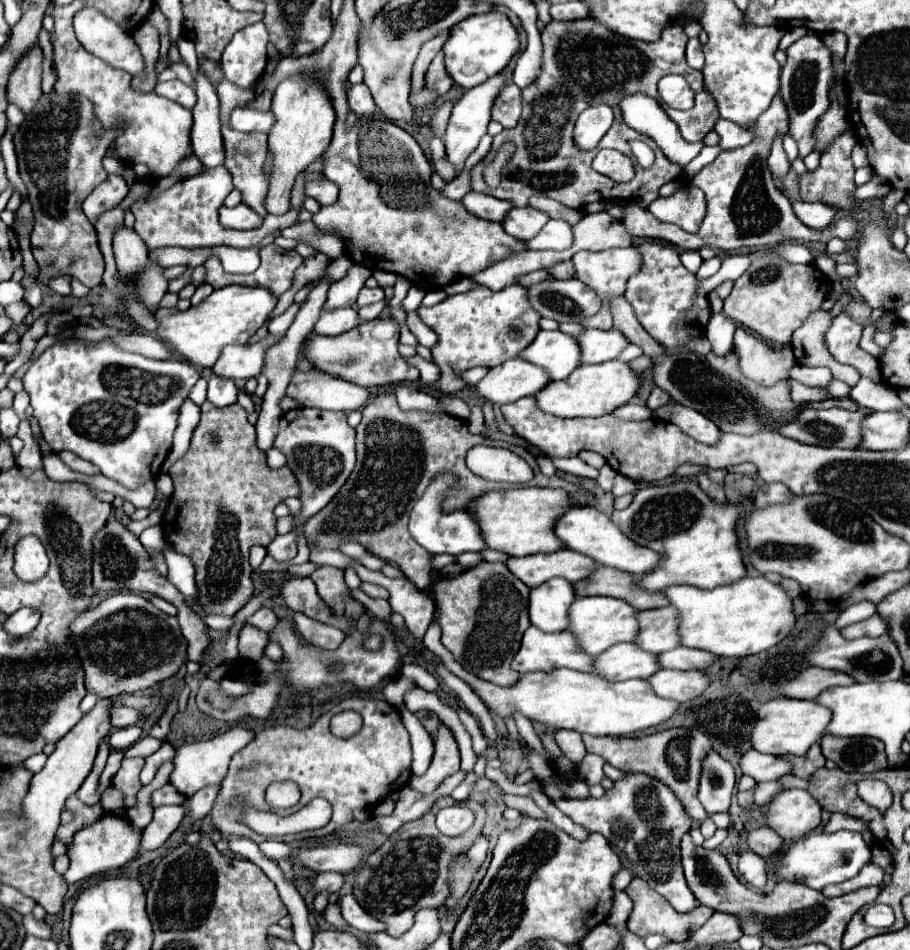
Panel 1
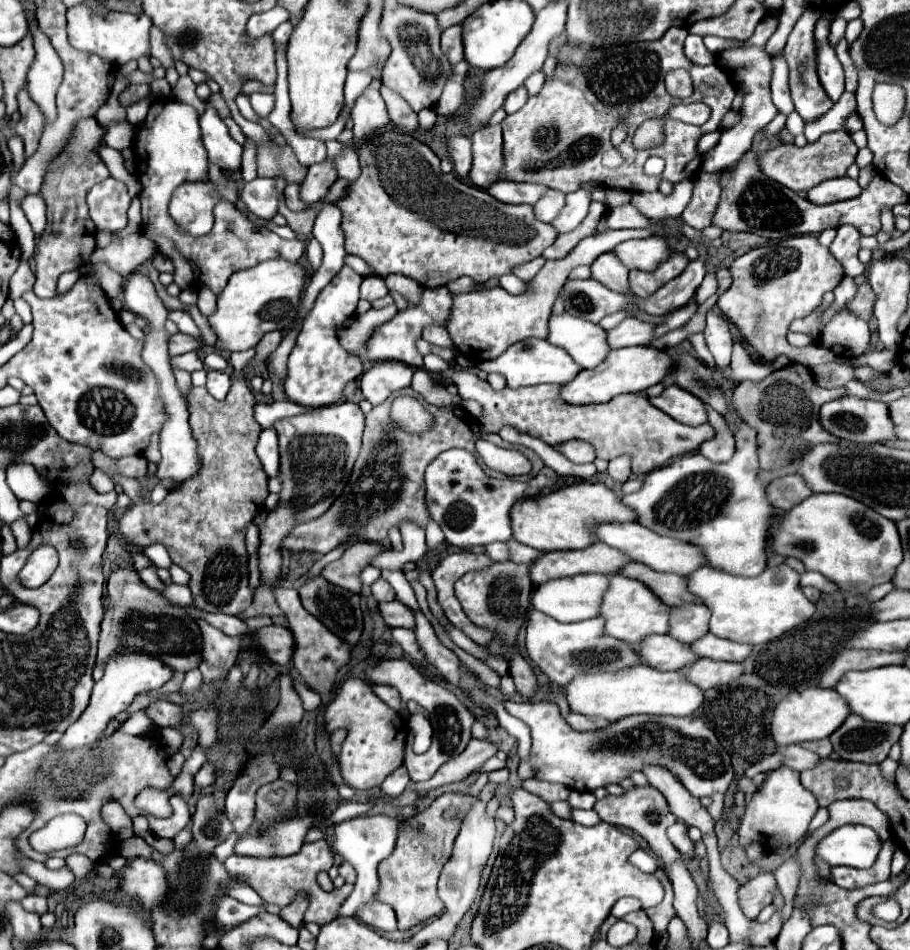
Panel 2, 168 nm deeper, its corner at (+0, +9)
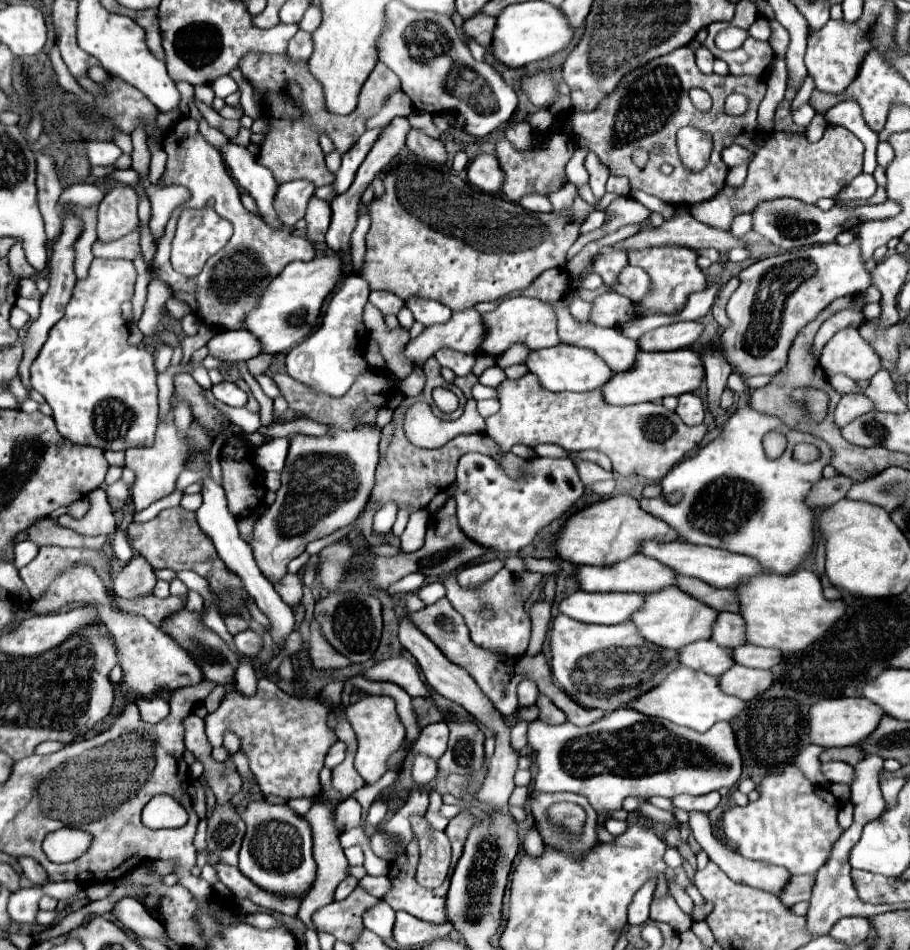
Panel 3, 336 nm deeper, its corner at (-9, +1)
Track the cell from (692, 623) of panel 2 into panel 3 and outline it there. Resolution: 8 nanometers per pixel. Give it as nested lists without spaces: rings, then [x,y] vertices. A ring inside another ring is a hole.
[[[720,613],[712,627],[712,641],[716,641],[720,647],[738,647],[746,643],[744,639],[744,623],[738,613]]]

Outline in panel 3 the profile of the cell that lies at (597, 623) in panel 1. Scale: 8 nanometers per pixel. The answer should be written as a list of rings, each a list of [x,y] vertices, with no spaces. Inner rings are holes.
[[[664,587],[662,591],[654,591],[654,595],[644,595],[644,607],[640,607],[630,621],[638,627],[638,635],[658,647],[680,649],[698,639],[710,639],[712,623],[716,621],[714,609],[704,603],[698,603],[694,597],[686,595],[678,587]]]

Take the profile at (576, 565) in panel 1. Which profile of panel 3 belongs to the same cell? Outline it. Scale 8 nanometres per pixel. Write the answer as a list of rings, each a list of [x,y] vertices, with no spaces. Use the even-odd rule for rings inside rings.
[[[632,555],[630,559],[612,563],[612,565],[602,565],[602,567],[592,567],[592,565],[578,565],[576,567],[576,577],[574,581],[582,591],[634,591],[634,593],[650,593],[658,591],[664,587],[674,585],[676,573],[670,571],[666,565],[658,563],[656,559],[650,559],[646,555]]]

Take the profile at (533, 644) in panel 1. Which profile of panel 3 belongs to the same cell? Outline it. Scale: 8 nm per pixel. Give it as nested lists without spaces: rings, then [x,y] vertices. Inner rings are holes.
[[[558,615],[550,629],[552,675],[582,707],[598,707],[610,713],[640,693],[656,687],[676,667],[676,651],[662,649],[660,653],[660,647],[642,639],[630,621],[620,625],[590,625]]]

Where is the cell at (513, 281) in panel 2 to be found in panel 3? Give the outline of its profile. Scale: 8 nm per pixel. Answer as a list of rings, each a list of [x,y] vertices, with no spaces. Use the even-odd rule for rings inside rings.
[[[558,301],[550,303],[558,317],[558,335],[562,343],[570,343],[576,347],[590,347],[604,363],[614,371],[626,371],[632,367],[634,357],[638,353],[638,343],[634,339],[624,337],[618,329],[602,329],[594,327],[592,323],[576,321],[568,307]]]

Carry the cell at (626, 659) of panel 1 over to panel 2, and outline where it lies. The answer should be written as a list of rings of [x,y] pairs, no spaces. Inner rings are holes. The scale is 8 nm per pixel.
[[[649,635],[649,639],[635,643],[635,647],[641,651],[641,663],[661,667],[663,671],[677,671],[679,667],[687,667],[701,659],[687,643],[681,643],[671,635]]]

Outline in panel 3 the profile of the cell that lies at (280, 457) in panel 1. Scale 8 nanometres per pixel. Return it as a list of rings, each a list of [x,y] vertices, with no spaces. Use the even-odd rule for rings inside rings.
[[[278,437],[260,445],[254,453],[254,461],[264,471],[282,471],[288,455],[288,439]]]

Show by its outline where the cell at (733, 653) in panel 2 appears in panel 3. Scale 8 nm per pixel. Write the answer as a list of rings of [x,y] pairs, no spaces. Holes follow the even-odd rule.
[[[742,645],[732,649],[734,663],[754,667],[754,669],[770,669],[782,659],[782,651],[778,649],[766,649],[766,647],[756,647],[756,645]]]

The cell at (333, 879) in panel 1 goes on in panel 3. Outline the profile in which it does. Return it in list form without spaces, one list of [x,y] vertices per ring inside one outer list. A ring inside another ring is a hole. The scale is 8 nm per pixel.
[[[366,875],[358,881],[358,887],[362,887],[366,893],[374,895],[374,897],[384,897],[384,893],[390,889],[390,881],[388,877],[372,877],[372,875]]]

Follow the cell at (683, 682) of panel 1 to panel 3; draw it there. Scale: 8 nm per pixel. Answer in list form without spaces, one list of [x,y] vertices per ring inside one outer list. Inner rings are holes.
[[[734,665],[730,667],[730,671],[726,671],[726,675],[718,677],[718,685],[722,687],[722,691],[740,697],[742,701],[748,701],[758,693],[766,691],[772,685],[772,681],[774,677],[770,671],[748,669],[742,665]]]

